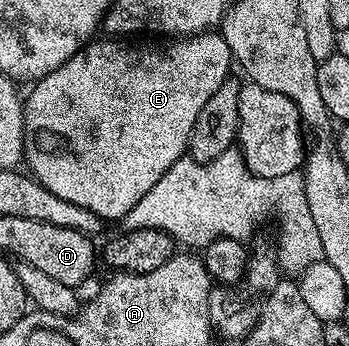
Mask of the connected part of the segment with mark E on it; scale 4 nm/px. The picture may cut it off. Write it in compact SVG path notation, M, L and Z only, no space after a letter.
M216 30L200 32L197 36L168 38L164 40L165 44L132 44L136 42L129 42L124 38L100 39L96 38L85 44L66 62L62 62L58 70L46 74L31 85L32 93L24 100L24 160L32 179L46 186L50 194L58 194L58 198L66 198L66 202L74 202L74 206L82 206L82 210L98 214L101 221L120 222L127 212L134 210L134 206L142 202L142 198L150 191L150 186L154 186L154 182L158 182L158 178L162 178L162 174L166 174L170 166L174 166L174 162L178 162L187 153L190 130L194 130L194 118L198 118L202 106L210 102L214 90L218 90L218 86L222 86L230 78L231 72L228 71L234 68L234 61L230 46L226 46L223 35Z

